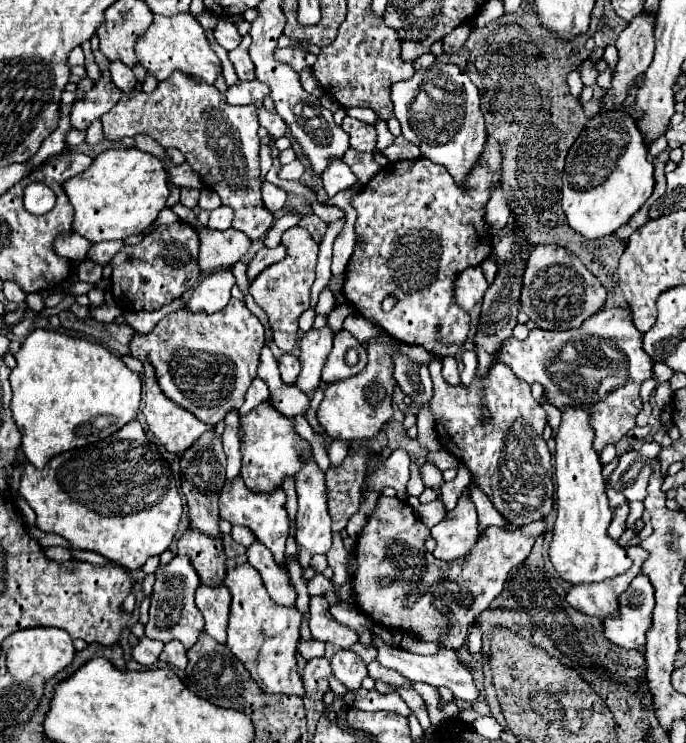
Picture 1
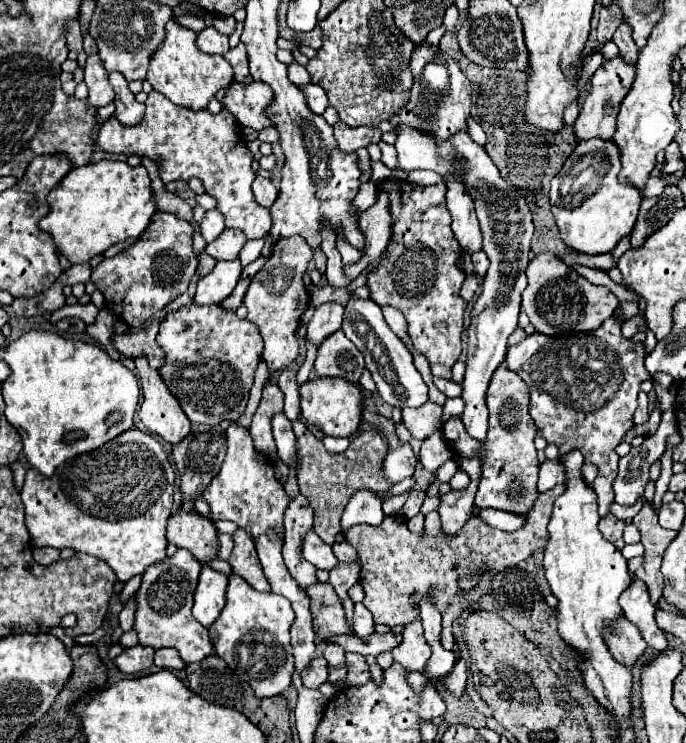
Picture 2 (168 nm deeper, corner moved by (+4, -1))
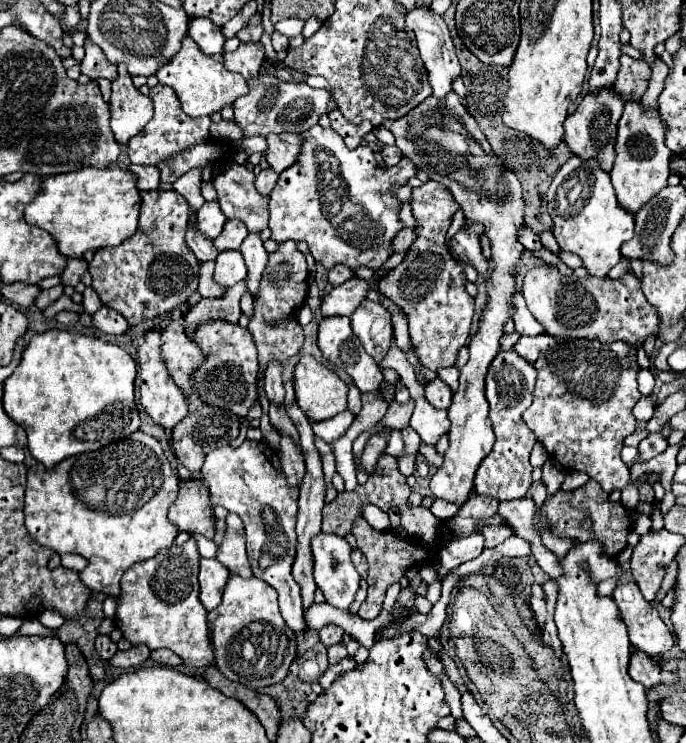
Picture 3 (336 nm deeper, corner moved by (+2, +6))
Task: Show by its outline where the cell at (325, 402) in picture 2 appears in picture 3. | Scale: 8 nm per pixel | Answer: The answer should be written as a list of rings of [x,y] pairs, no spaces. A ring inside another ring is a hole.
[[[301,356],[293,376],[295,398],[311,422],[329,420],[347,410],[347,384],[325,364]]]

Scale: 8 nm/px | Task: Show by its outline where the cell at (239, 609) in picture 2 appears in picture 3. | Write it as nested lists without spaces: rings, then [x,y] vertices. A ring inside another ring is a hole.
[[[231,576],[223,592],[223,602],[209,612],[207,622],[215,664],[229,680],[259,690],[281,682],[289,674],[289,666],[297,654],[295,634],[283,624],[283,616],[279,616],[275,588],[263,584],[263,580],[255,576],[249,580]]]

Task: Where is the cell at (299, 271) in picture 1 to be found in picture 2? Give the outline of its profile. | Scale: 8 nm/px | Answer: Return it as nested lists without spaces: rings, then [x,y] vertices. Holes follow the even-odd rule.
[[[299,235],[279,239],[273,247],[273,255],[263,265],[263,269],[253,277],[247,295],[243,299],[247,307],[247,321],[257,325],[265,341],[261,357],[269,367],[269,377],[291,365],[299,355],[299,341],[295,337],[295,331],[299,327],[303,311],[309,305],[309,291],[303,285],[303,275],[311,259],[313,259],[313,249]]]

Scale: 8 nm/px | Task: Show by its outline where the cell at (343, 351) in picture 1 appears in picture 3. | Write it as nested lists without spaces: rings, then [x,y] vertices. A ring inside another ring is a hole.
[[[345,316],[323,318],[319,322],[317,344],[319,344],[319,350],[321,350],[323,358],[329,364],[333,364],[335,368],[347,372],[355,380],[355,386],[361,392],[377,392],[379,390],[379,384],[383,382],[383,374],[381,374],[379,366],[375,364],[375,360],[367,352],[363,352],[363,346],[361,346],[361,342],[357,338],[355,338],[355,350],[353,350],[353,330],[349,326],[349,318],[345,318]]]

